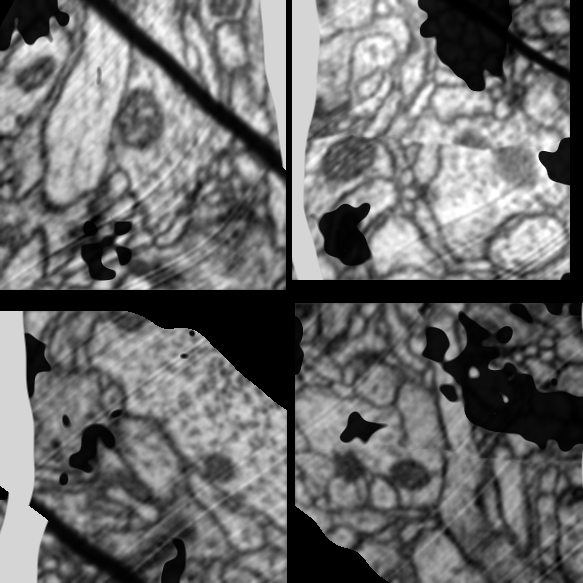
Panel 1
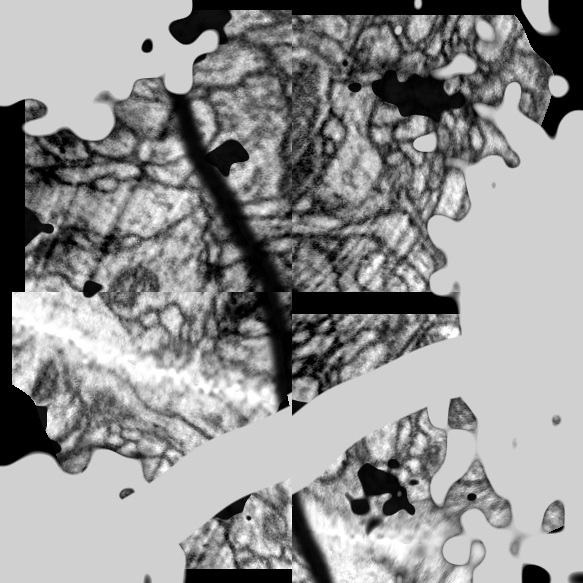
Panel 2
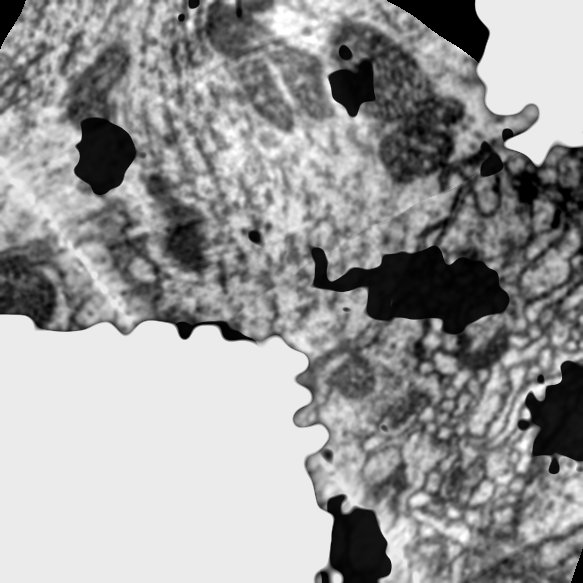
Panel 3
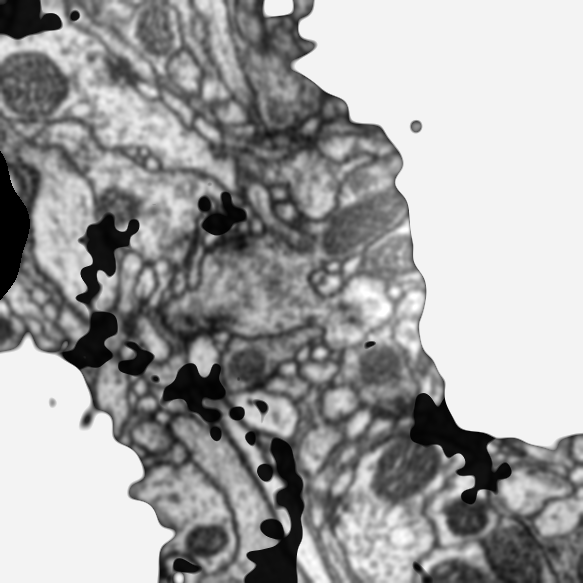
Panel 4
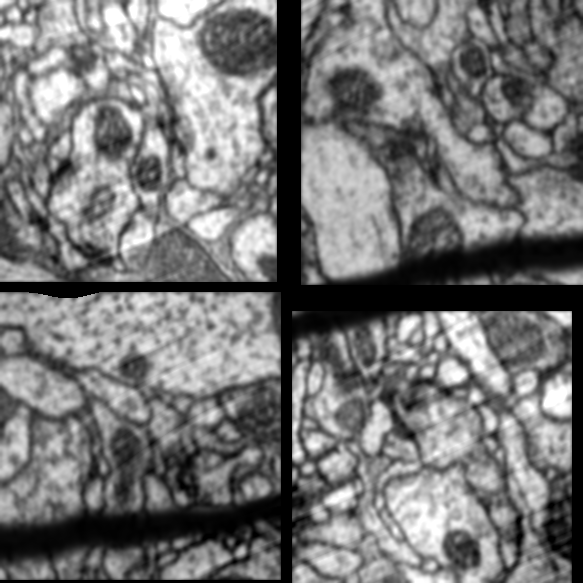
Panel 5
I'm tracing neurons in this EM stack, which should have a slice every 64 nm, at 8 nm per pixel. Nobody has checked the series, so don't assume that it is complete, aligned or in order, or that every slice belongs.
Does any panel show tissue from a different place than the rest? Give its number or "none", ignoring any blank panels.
3

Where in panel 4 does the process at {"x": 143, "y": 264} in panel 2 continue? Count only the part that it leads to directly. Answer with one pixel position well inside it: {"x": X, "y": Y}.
{"x": 154, "y": 213}

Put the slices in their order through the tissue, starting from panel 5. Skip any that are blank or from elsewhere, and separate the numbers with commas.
5, 2, 1, 4

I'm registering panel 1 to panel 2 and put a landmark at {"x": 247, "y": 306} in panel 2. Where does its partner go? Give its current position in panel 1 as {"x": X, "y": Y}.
{"x": 159, "y": 270}

